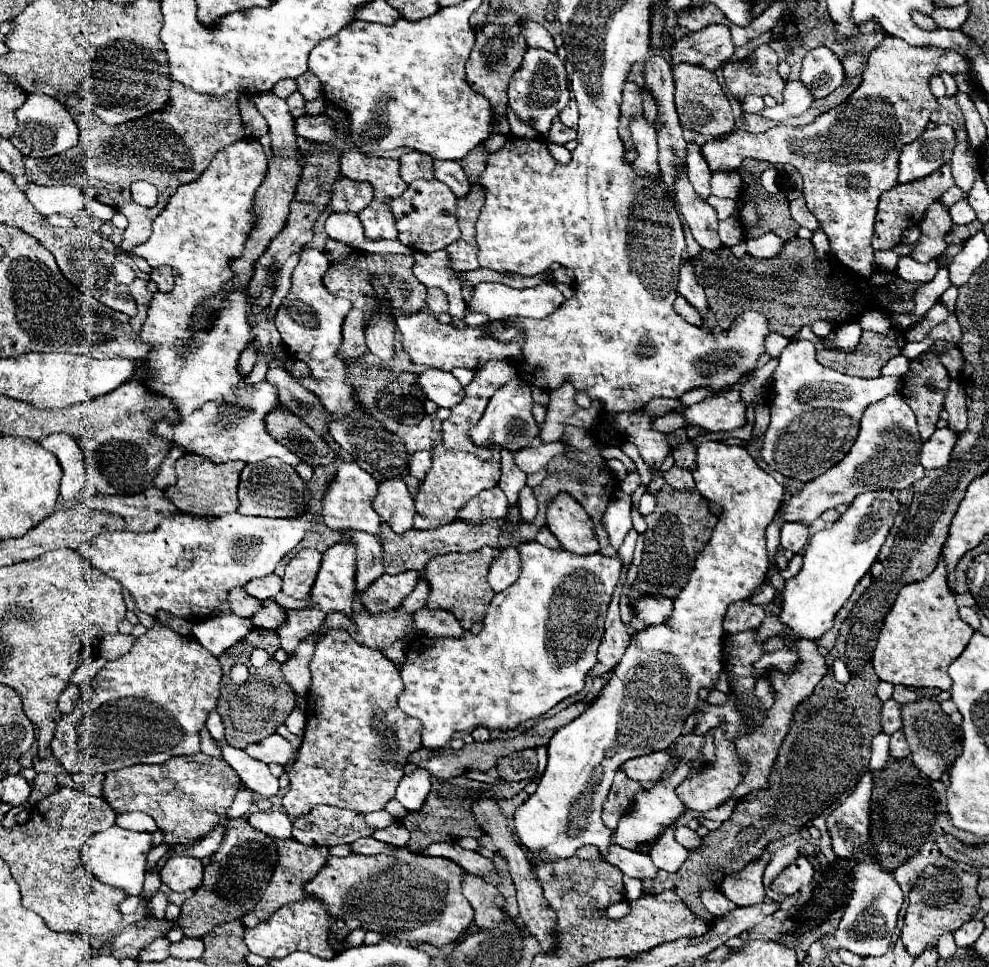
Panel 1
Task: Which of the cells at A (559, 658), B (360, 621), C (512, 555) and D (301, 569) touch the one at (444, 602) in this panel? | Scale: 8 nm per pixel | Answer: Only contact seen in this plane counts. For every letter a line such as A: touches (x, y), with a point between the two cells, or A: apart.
A: touches (487, 607)
B: touches (428, 590)
C: touches (488, 572)
D: apart

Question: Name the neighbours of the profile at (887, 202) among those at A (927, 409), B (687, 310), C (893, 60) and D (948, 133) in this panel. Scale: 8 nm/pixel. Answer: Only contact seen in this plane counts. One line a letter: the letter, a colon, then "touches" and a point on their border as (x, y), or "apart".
A: apart
B: apart
C: touches (876, 214)
D: touches (924, 177)

